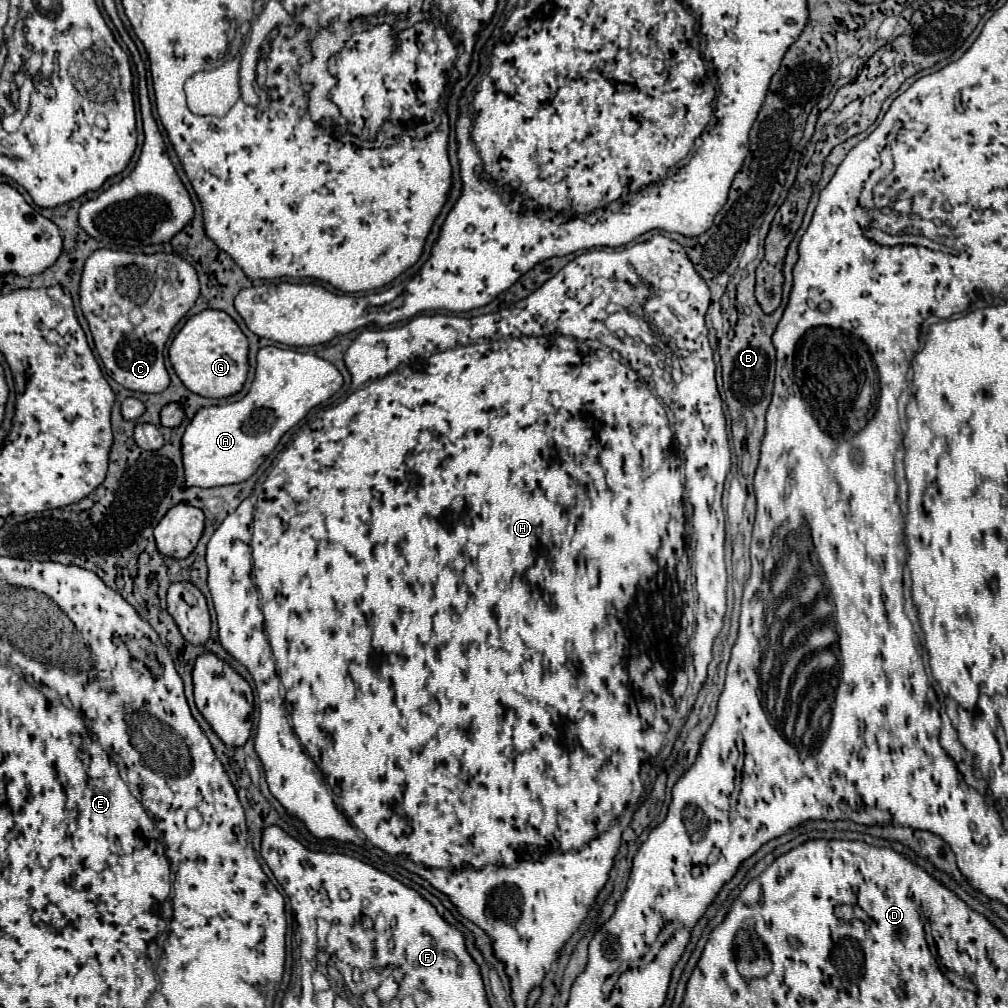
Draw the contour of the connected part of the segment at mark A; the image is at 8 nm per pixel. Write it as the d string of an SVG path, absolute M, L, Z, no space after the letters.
M262 347L256 359L256 377L244 399L228 405L202 407L186 427L182 437L182 463L188 487L208 489L246 481L290 427L342 387L338 369L316 355Z

